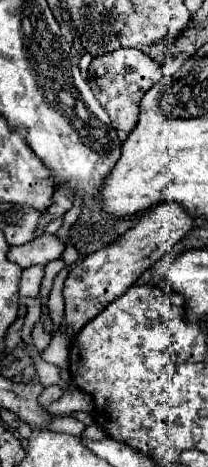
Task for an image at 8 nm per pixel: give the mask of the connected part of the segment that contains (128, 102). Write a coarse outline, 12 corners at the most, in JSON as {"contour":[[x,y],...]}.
{"contour":[[138,49],[100,55],[88,81],[114,129],[130,133],[162,67]]}

